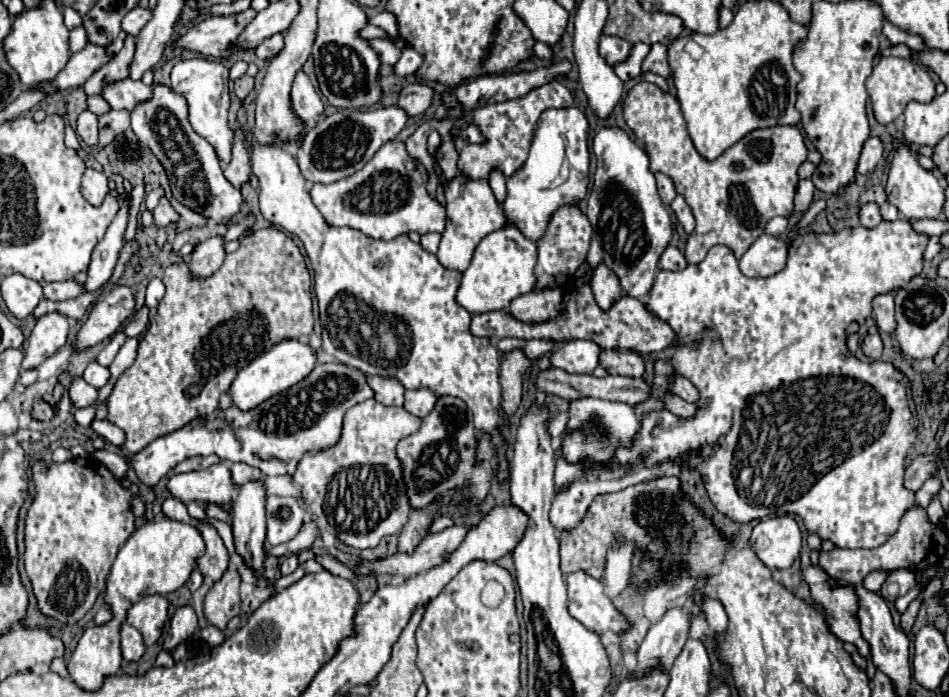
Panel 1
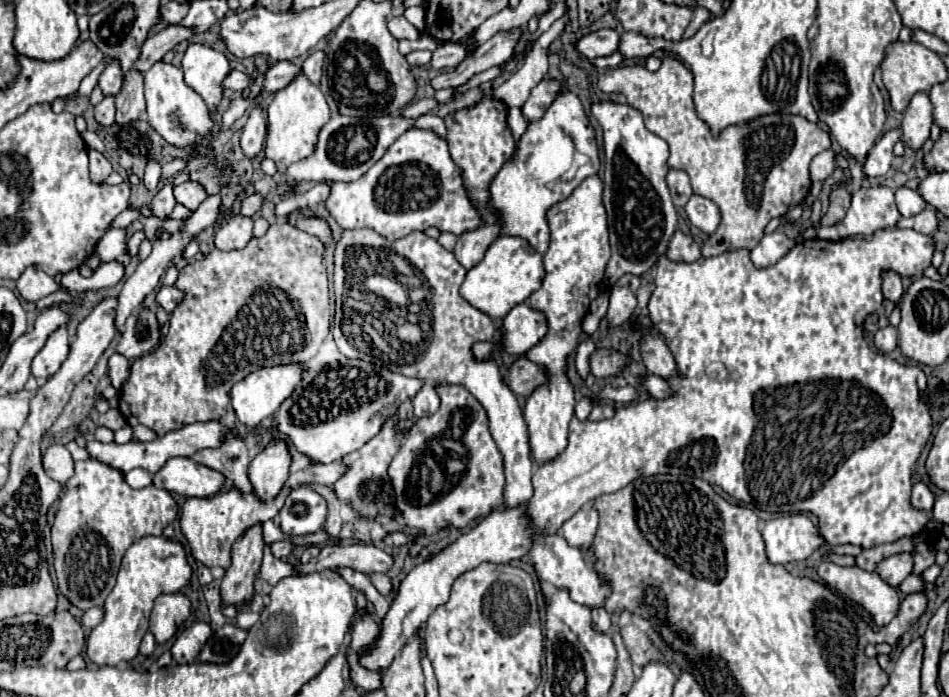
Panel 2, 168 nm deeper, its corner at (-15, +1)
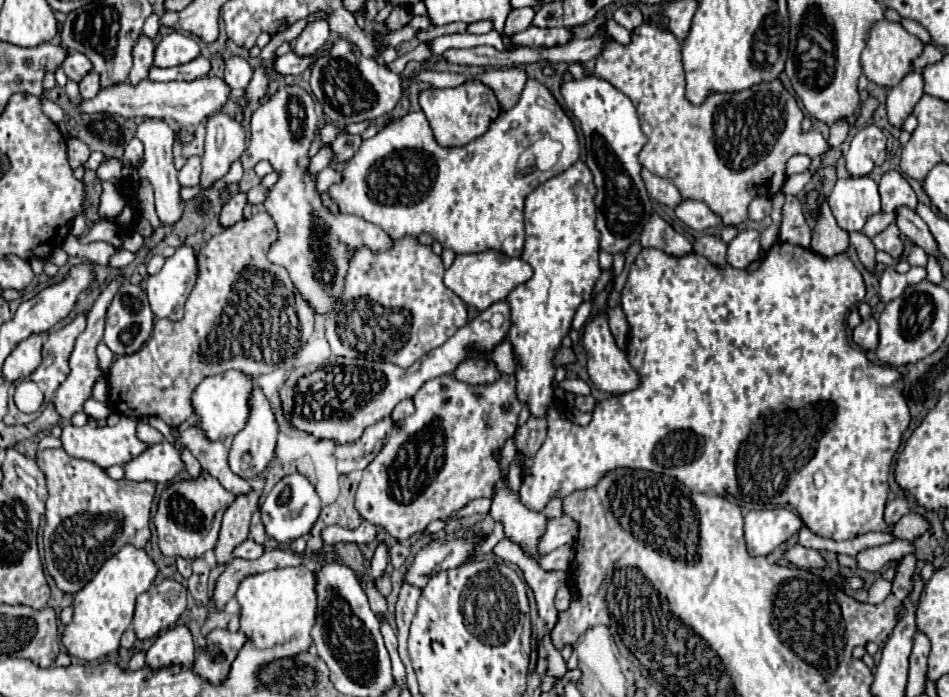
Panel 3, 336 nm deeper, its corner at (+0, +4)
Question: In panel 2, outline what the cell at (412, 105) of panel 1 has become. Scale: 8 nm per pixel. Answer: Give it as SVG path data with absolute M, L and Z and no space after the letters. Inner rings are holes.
M513 28L511 32L499 32L487 42L483 42L471 56L467 56L455 70L451 72L441 72L431 80L433 90L443 90L443 88L457 88L465 84L471 76L485 72L491 66L503 64L515 50L515 44L521 36L519 28Z

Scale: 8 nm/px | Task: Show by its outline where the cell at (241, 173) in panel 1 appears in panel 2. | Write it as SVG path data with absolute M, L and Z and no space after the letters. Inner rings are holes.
M253 108L249 114L249 120L243 128L243 134L241 134L241 148L243 148L245 158L253 160L259 156L259 152L263 150L263 144L265 144L265 134L267 134L265 118L259 108Z

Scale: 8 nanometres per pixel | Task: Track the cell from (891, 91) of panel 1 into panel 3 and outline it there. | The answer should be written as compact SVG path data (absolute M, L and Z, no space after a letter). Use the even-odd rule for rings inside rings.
M882 19L882 21L874 23L874 27L870 29L866 49L862 51L864 75L880 87L894 87L912 69L910 61L914 57L918 57L922 53L922 49L924 49L924 43L918 37L910 35L900 23Z

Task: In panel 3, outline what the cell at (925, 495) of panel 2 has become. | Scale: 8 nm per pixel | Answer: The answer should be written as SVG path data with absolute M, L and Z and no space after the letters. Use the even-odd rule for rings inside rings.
M896 497L896 499L892 499L892 501L886 505L884 521L886 521L888 525L896 525L898 519L900 519L902 515L906 515L908 511L910 511L910 509L908 509L908 501L906 501L904 497Z

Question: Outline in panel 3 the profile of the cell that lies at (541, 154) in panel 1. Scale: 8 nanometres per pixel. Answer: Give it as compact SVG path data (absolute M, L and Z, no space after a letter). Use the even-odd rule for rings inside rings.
M528 79L518 103L502 111L488 127L488 131L464 147L442 147L434 139L428 119L422 111L406 113L400 119L390 121L374 137L366 139L358 153L342 169L342 183L330 187L330 197L338 203L342 213L358 215L374 225L380 225L390 239L402 239L406 235L418 237L422 233L432 235L444 249L454 253L482 253L494 249L508 257L520 257L524 249L524 199L540 183L566 171L578 159L578 135L572 121L562 111L560 103L552 93L536 79ZM552 127L558 127L558 141L564 145L558 155L558 163L550 171L518 171L516 163L522 151L526 151L534 141L544 137Z

